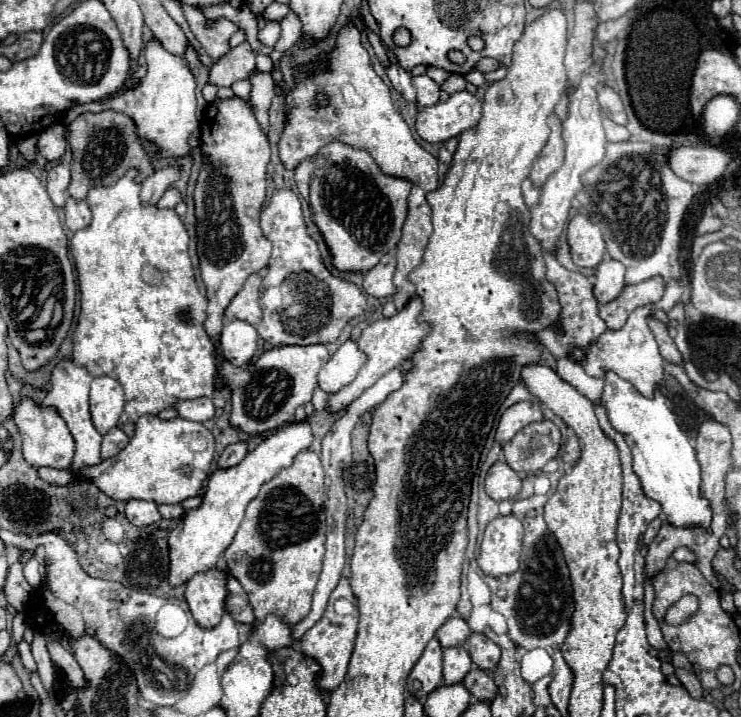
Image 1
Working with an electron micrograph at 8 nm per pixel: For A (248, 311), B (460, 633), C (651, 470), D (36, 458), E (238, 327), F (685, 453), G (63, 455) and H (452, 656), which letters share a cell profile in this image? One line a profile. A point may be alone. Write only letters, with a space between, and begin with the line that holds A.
A
B
C F
D G
E
H

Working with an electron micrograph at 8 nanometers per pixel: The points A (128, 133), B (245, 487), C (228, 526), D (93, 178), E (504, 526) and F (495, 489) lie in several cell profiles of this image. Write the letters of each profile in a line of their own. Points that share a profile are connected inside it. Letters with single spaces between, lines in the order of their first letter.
A D
B C
E
F

